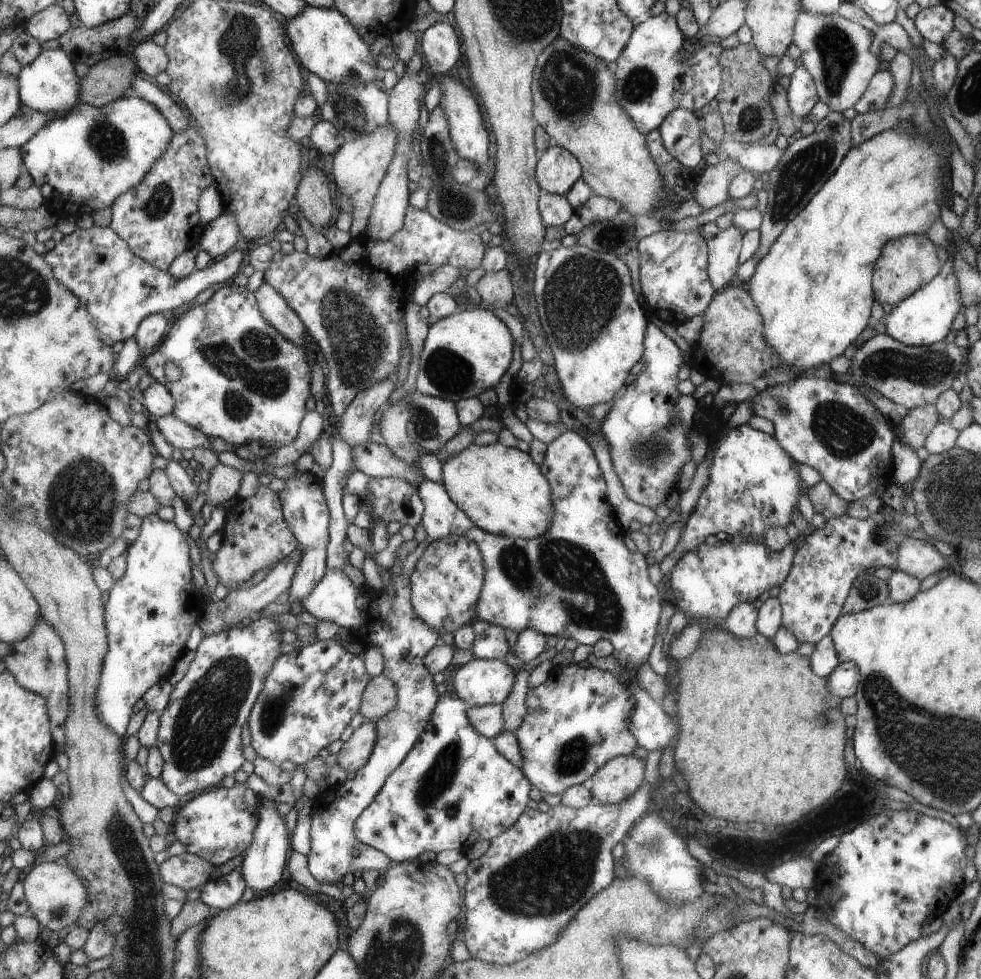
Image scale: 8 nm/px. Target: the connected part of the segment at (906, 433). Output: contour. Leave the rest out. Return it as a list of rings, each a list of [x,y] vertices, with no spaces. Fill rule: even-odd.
[[[934,404],[909,409],[899,423],[899,440],[907,444],[911,450],[919,450],[937,423],[937,416]]]

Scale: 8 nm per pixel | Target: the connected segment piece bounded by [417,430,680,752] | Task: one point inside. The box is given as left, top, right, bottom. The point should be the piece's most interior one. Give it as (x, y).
(576, 580)

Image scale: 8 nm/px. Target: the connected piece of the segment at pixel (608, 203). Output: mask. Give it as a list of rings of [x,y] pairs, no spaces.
[[[592,194],[582,206],[573,209],[567,222],[563,223],[564,232],[574,235],[594,222],[613,218],[619,210],[622,210],[622,204],[619,202]]]

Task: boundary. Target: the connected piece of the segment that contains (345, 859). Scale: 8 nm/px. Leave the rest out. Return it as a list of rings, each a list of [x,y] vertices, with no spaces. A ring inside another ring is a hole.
[[[325,569],[325,574],[323,574],[321,580],[313,586],[311,592],[305,596],[305,600],[301,604],[305,612],[309,612],[317,620],[329,620],[329,622],[334,622],[337,626],[343,626],[355,637],[359,635],[367,636],[367,642],[371,644],[370,646],[375,646],[375,648],[381,650],[383,659],[382,675],[391,680],[395,684],[395,688],[397,688],[395,708],[385,712],[385,716],[381,716],[381,718],[374,721],[378,728],[378,740],[367,762],[357,772],[354,772],[353,778],[350,780],[345,779],[345,782],[334,785],[332,789],[326,790],[324,794],[320,794],[312,800],[309,829],[310,850],[306,857],[309,874],[317,882],[337,882],[337,878],[341,878],[347,872],[351,872],[353,875],[358,870],[366,871],[369,868],[384,872],[387,866],[389,866],[390,857],[371,848],[371,846],[361,844],[361,841],[355,838],[353,835],[353,822],[361,814],[361,811],[367,808],[375,794],[381,790],[381,786],[383,786],[387,776],[403,762],[403,759],[409,754],[411,747],[417,742],[419,735],[429,726],[431,715],[438,704],[440,696],[437,694],[437,690],[435,690],[431,672],[423,664],[425,654],[439,641],[438,632],[435,632],[435,629],[431,628],[430,625],[423,624],[423,620],[414,611],[409,578],[399,572],[399,574],[393,574],[390,581],[391,592],[389,592],[389,588],[384,587],[379,591],[372,590],[365,583],[360,588],[357,588],[343,574],[342,570]],[[353,849],[357,851],[356,856],[351,854]]]

